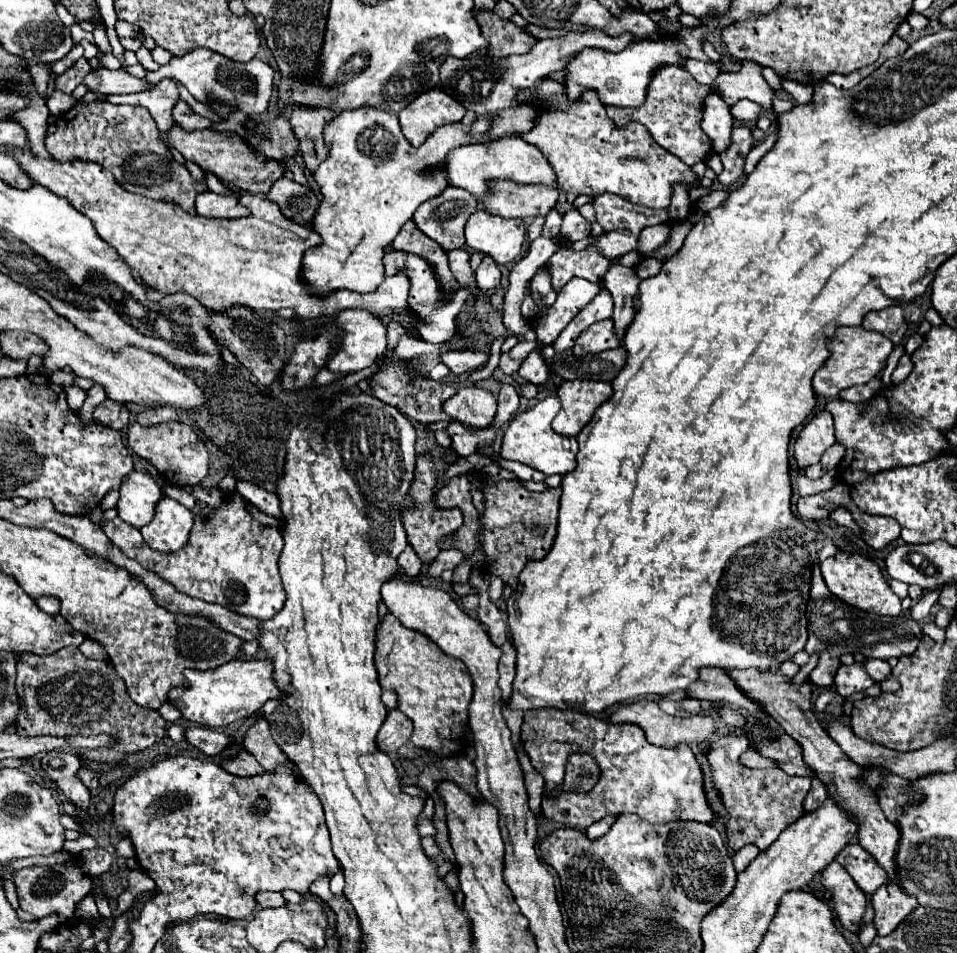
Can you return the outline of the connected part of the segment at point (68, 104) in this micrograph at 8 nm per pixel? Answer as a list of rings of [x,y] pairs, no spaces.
[[[56,88],[52,90],[52,94],[50,94],[48,100],[46,100],[46,106],[48,106],[50,114],[54,114],[54,116],[64,114],[64,112],[70,110],[74,104],[76,104],[76,100],[74,100],[72,94],[64,94],[64,92],[56,90]]]

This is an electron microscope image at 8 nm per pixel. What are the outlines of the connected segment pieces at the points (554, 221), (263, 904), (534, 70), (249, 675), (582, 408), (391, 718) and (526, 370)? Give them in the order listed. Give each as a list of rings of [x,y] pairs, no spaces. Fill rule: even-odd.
[[[552,210],[548,216],[546,216],[546,224],[544,224],[544,230],[542,230],[542,236],[546,238],[556,238],[560,234],[560,226],[562,226],[562,214],[560,210]]]
[[[256,892],[256,902],[260,908],[274,908],[274,906],[282,906],[284,898],[280,892]]]
[[[586,30],[586,32],[570,32],[560,38],[548,38],[538,40],[528,54],[522,56],[506,56],[506,58],[494,58],[494,56],[478,56],[470,54],[466,58],[446,58],[446,62],[440,66],[440,88],[444,88],[446,94],[450,94],[454,100],[458,100],[464,108],[474,110],[480,116],[490,116],[496,108],[510,108],[516,100],[518,90],[532,86],[536,80],[564,70],[572,54],[584,50],[584,48],[602,48],[608,52],[620,52],[634,40],[632,34],[622,36],[608,36],[600,30]]]
[[[232,660],[214,670],[186,670],[190,688],[170,690],[170,704],[174,704],[188,722],[206,728],[224,728],[236,720],[254,716],[268,700],[282,700],[282,692],[274,680],[274,664],[270,660]]]
[[[572,380],[558,388],[562,408],[552,420],[552,430],[562,436],[578,436],[580,430],[592,420],[596,408],[612,394],[612,386],[606,382]]]
[[[390,710],[378,736],[376,736],[376,746],[378,750],[390,754],[396,752],[400,746],[404,746],[412,736],[412,722],[406,718],[400,710]]]
[[[536,348],[536,350],[524,360],[522,368],[518,370],[518,376],[524,378],[526,382],[536,384],[536,386],[540,386],[540,384],[544,384],[550,379],[551,373],[549,369],[546,368],[546,364],[542,362],[540,348]]]

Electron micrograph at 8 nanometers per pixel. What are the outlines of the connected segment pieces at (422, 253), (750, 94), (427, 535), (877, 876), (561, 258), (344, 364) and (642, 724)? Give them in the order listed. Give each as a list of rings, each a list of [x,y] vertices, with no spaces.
[[[412,220],[402,226],[402,230],[398,232],[398,236],[392,242],[392,248],[400,250],[400,252],[416,254],[416,256],[426,258],[428,262],[432,262],[434,274],[438,276],[438,282],[442,282],[442,294],[444,296],[454,294],[454,290],[458,290],[458,282],[456,282],[456,278],[452,276],[452,272],[448,268],[446,252],[434,240],[420,234],[420,230],[416,230]]]
[[[744,62],[740,72],[720,72],[712,82],[712,90],[728,104],[736,104],[736,98],[750,98],[764,110],[772,108],[772,88],[760,74],[762,66]]]
[[[420,456],[416,460],[416,478],[414,478],[414,484],[410,488],[410,496],[414,498],[416,506],[412,510],[408,510],[404,516],[402,516],[402,522],[406,526],[406,534],[408,534],[408,540],[410,540],[410,546],[416,550],[416,554],[422,558],[422,562],[432,562],[438,552],[440,552],[440,544],[458,528],[462,526],[462,514],[460,510],[438,510],[434,506],[434,500],[436,500],[436,494],[434,494],[434,488],[436,488],[436,474],[434,474],[434,462],[432,458],[428,456]]]
[[[848,844],[836,856],[836,862],[852,876],[864,894],[874,894],[874,890],[878,890],[888,880],[888,874],[882,870],[882,866],[874,860],[874,856],[862,850],[860,844]]]
[[[590,245],[580,252],[558,248],[544,264],[544,270],[548,270],[548,274],[552,276],[552,288],[554,292],[558,292],[566,282],[576,276],[588,278],[590,282],[602,282],[608,266],[610,260],[600,254],[598,247]]]
[[[342,310],[336,316],[338,326],[344,328],[344,338],[340,350],[328,360],[328,368],[332,372],[358,372],[368,366],[372,366],[380,356],[384,356],[388,348],[388,338],[386,338],[386,326],[382,320],[366,310]]]
[[[636,700],[632,704],[624,704],[620,708],[616,708],[610,716],[608,716],[610,722],[614,724],[636,724],[638,728],[644,730],[646,734],[646,740],[650,744],[658,744],[658,746],[668,746],[668,748],[674,748],[674,744],[682,742],[682,744],[706,744],[712,740],[712,736],[716,734],[716,726],[712,724],[710,716],[706,714],[698,714],[698,716],[688,716],[688,718],[680,718],[680,716],[670,716],[666,712],[662,712],[658,708],[658,702],[656,700]]]

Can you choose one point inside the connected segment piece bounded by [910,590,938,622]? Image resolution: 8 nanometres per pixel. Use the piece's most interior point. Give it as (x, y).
(920, 610)

